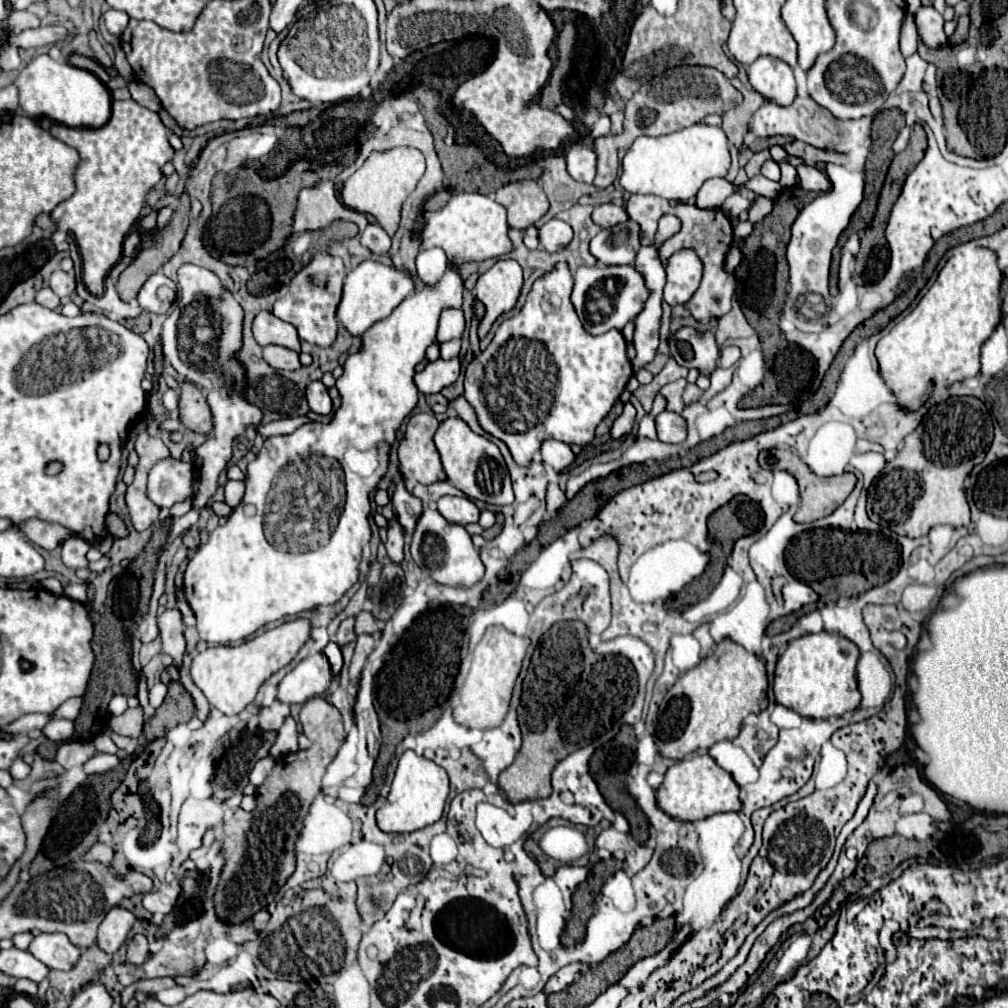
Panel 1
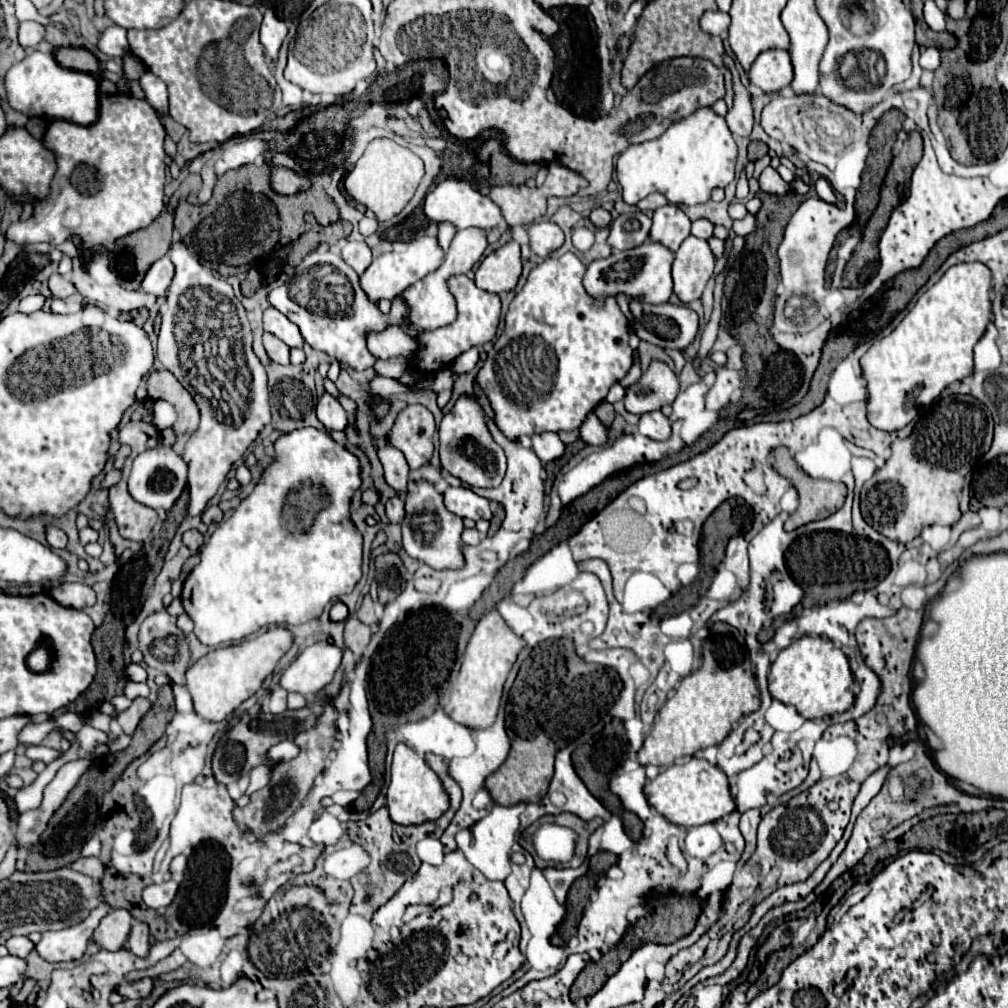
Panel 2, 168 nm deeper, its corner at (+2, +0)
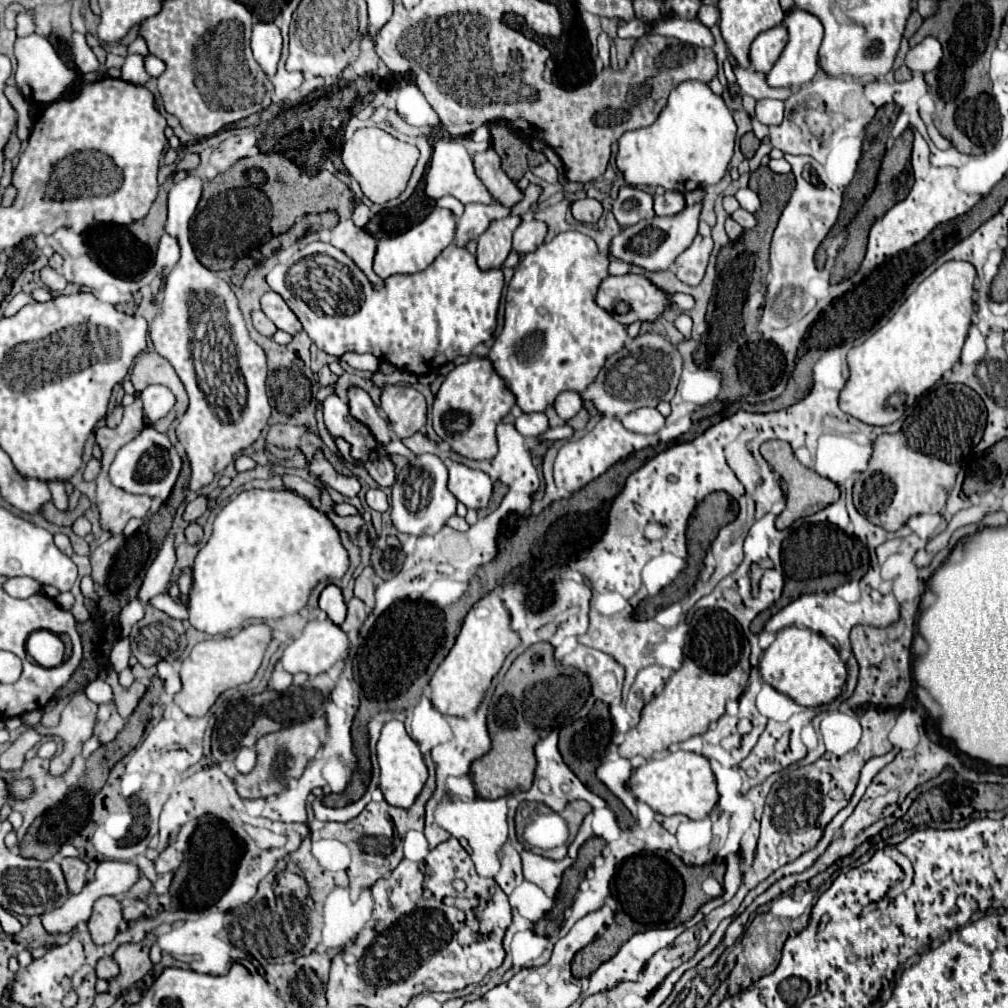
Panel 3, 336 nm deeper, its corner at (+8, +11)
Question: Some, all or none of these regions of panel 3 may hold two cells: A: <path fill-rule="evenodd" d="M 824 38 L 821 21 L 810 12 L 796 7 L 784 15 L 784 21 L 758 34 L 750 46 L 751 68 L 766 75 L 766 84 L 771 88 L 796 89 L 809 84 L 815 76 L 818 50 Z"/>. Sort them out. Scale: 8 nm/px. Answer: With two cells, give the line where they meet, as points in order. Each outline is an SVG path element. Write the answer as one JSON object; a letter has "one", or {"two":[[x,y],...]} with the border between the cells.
{"A":{"two":[[783,22],[787,30],[787,41],[782,52],[766,75]]}}

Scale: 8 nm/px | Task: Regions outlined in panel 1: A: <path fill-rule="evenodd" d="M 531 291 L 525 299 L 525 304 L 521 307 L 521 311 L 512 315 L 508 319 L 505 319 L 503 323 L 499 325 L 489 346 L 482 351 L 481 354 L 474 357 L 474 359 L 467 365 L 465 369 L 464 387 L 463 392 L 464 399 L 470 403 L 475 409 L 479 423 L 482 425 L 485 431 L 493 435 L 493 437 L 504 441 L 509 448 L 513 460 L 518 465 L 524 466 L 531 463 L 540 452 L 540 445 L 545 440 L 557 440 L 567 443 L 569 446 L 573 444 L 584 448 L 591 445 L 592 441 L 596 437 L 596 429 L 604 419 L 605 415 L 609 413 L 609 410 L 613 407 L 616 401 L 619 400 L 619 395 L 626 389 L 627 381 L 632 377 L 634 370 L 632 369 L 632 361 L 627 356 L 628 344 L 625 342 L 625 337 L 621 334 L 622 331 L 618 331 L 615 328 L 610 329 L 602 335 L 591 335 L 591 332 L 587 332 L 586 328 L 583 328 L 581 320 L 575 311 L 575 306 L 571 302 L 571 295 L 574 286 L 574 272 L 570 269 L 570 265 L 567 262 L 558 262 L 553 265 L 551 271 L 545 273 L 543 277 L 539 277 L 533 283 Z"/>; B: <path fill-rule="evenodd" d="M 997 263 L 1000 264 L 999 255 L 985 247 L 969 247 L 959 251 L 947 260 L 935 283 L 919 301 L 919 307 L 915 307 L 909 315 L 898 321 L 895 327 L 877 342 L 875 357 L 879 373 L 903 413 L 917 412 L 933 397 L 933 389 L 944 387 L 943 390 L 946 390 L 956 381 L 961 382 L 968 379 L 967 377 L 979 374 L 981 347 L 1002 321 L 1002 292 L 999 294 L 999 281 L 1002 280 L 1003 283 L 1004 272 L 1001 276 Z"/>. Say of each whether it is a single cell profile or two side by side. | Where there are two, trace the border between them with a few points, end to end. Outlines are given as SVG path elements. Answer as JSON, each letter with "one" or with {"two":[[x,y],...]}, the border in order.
{"A":"one","B":"one"}

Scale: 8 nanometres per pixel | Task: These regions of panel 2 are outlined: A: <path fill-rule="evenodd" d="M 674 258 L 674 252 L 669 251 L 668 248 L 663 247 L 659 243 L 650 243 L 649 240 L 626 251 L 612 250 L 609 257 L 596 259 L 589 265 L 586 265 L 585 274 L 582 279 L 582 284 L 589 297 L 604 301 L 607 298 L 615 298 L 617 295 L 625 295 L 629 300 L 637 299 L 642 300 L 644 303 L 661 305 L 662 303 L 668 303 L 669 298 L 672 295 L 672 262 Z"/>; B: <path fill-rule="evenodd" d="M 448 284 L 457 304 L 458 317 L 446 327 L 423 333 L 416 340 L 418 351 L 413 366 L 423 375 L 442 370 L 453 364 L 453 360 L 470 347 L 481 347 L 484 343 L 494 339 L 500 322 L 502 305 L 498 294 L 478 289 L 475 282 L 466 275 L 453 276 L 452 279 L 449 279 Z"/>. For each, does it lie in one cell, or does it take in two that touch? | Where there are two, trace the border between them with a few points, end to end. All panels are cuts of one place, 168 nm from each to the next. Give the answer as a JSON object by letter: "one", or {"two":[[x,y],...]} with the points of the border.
{"A":"one","B":"one"}

